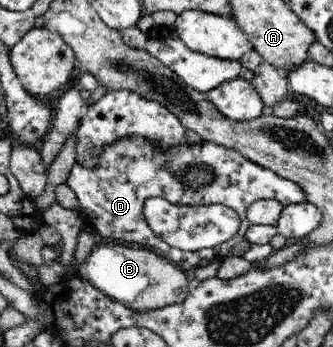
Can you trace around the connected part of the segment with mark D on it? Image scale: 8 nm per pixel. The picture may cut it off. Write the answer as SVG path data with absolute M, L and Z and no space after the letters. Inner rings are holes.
M139 136L119 138L97 154L95 168L75 162L65 184L75 191L82 210L79 216L85 222L84 226L91 226L105 238L136 241L141 246L161 250L175 265L190 271L200 260L213 262L225 259L234 246L245 240L246 230L250 227L246 210L253 202L273 199L284 206L306 202L306 194L298 183L281 178L272 170L245 158L240 152L211 141L198 145L182 142L179 146L162 150L152 140ZM151 197L165 198L171 204L181 206L224 204L237 211L240 218L239 230L233 238L213 248L191 251L172 247L151 230L144 217L144 202Z

